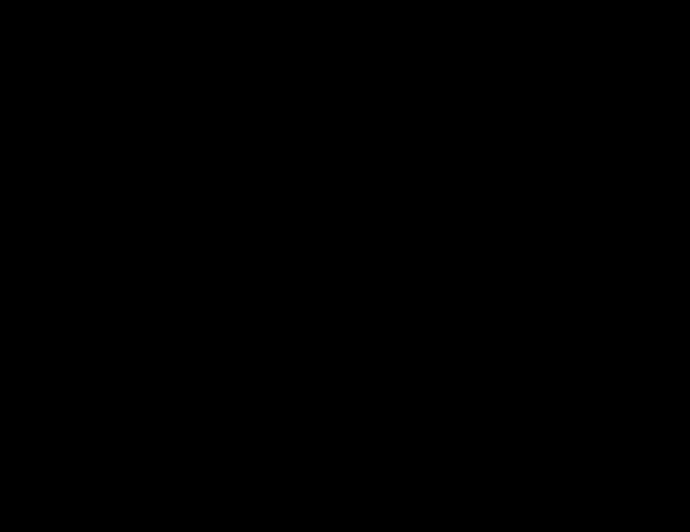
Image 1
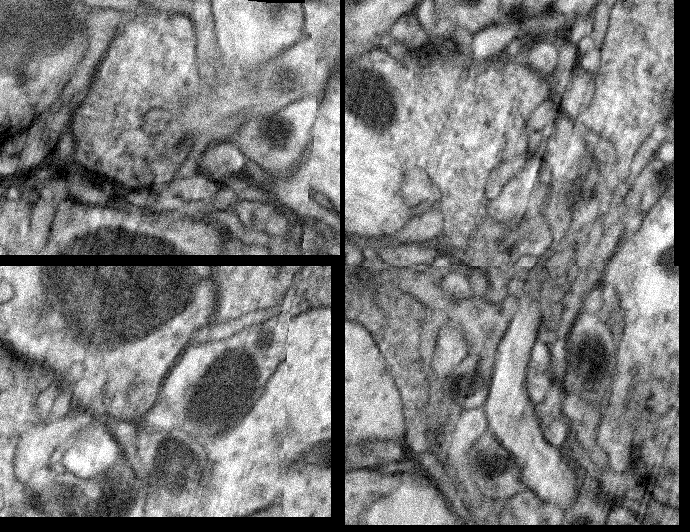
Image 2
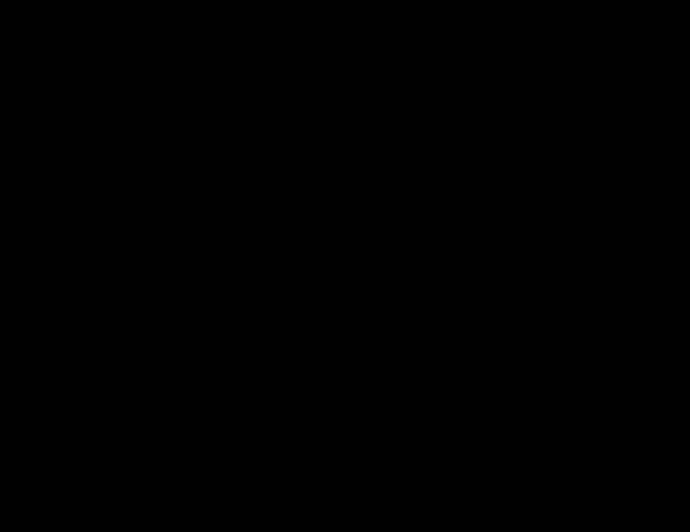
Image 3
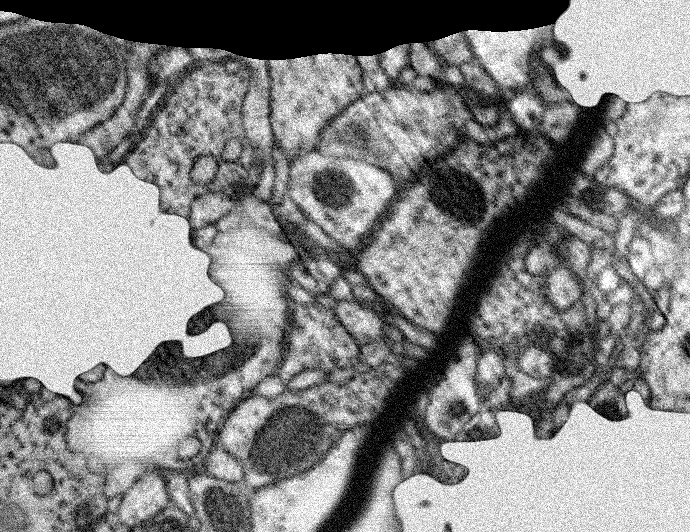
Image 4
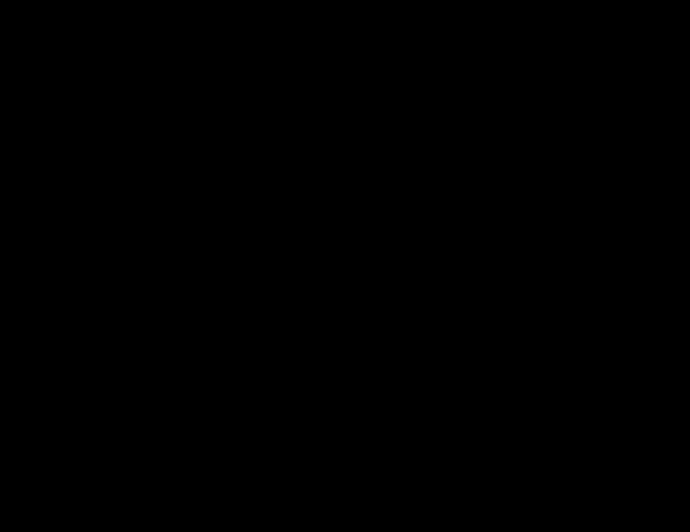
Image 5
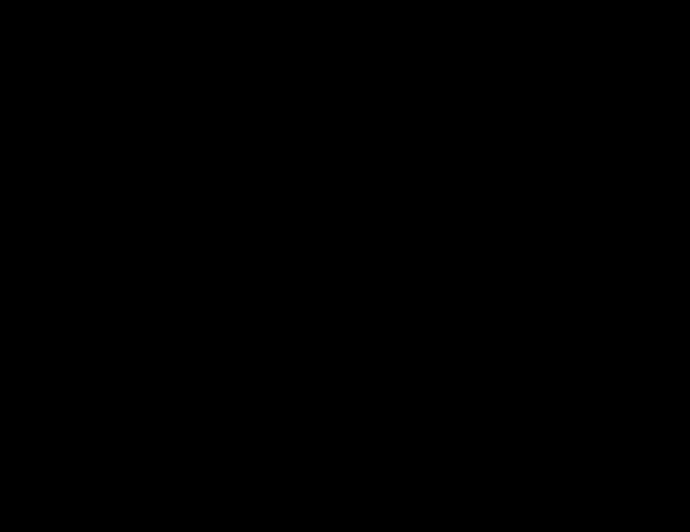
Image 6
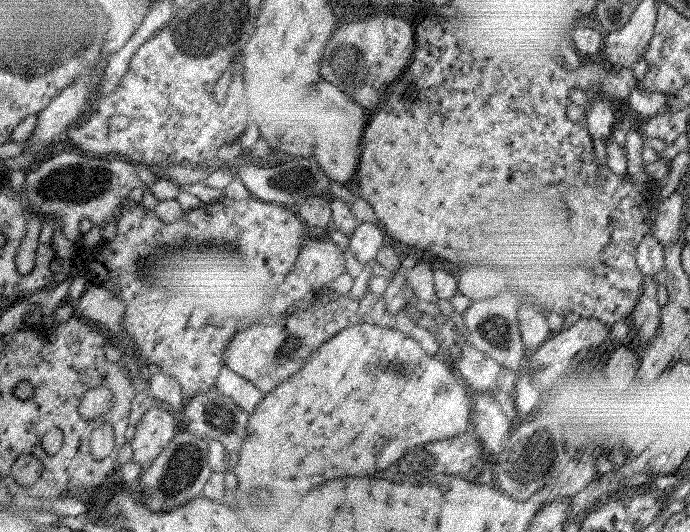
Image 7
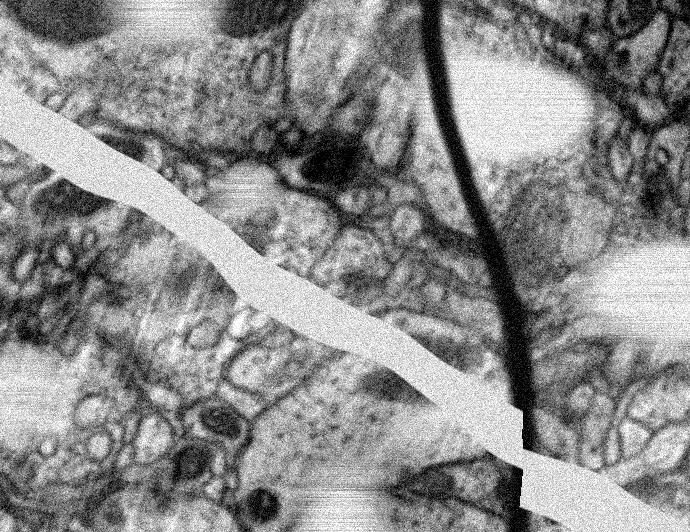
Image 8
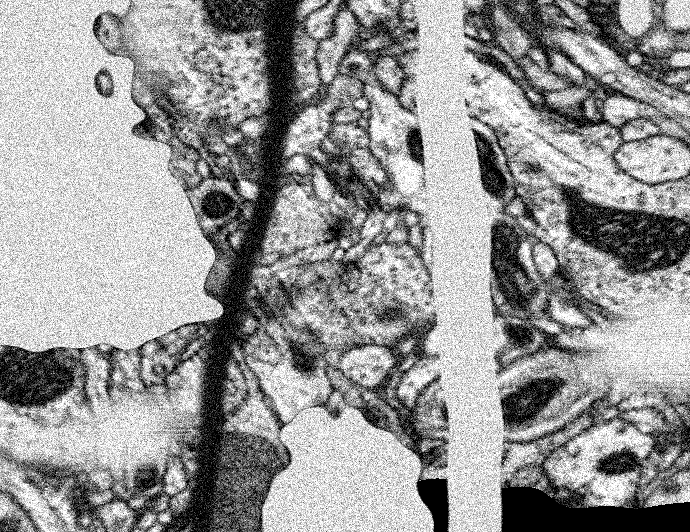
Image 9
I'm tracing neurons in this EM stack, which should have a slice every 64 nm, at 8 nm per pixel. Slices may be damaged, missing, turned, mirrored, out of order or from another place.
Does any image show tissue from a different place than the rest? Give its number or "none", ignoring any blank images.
9

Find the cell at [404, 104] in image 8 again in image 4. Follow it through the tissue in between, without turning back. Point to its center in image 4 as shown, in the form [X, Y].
[343, 196]

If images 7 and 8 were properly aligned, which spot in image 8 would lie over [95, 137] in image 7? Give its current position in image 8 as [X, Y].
[130, 109]

